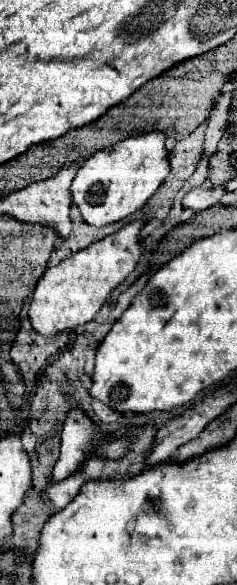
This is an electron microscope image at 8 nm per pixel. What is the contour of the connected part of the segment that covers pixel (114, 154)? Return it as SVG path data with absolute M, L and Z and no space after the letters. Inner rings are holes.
M143 132L89 156L71 186L73 202L79 206L83 220L91 226L105 226L137 212L169 174L169 150L165 148L165 140L167 136L163 132Z

